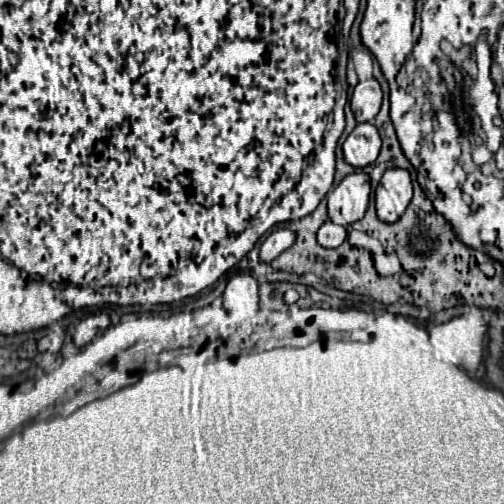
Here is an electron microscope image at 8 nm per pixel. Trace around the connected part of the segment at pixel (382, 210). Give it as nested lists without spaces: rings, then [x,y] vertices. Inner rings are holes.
[[[389,169],[383,173],[375,189],[375,209],[383,223],[395,223],[413,197],[413,183],[405,169]]]

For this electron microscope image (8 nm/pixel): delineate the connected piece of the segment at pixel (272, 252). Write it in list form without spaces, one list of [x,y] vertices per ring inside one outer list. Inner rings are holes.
[[[281,229],[281,231],[273,231],[261,245],[259,251],[259,261],[261,263],[271,263],[279,253],[283,253],[285,249],[289,249],[295,243],[295,233],[289,229]]]

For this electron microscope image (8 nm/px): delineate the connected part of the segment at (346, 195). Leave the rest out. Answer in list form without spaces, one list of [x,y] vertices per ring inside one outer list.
[[[359,171],[359,173],[347,175],[327,195],[329,219],[343,227],[359,221],[367,211],[369,195],[371,195],[371,185],[369,185],[367,173]]]

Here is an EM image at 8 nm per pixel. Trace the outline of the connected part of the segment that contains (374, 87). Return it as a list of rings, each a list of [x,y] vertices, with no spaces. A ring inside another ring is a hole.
[[[367,79],[357,83],[355,95],[351,97],[351,111],[357,119],[357,123],[367,123],[373,121],[375,115],[381,109],[381,87],[375,79]]]

